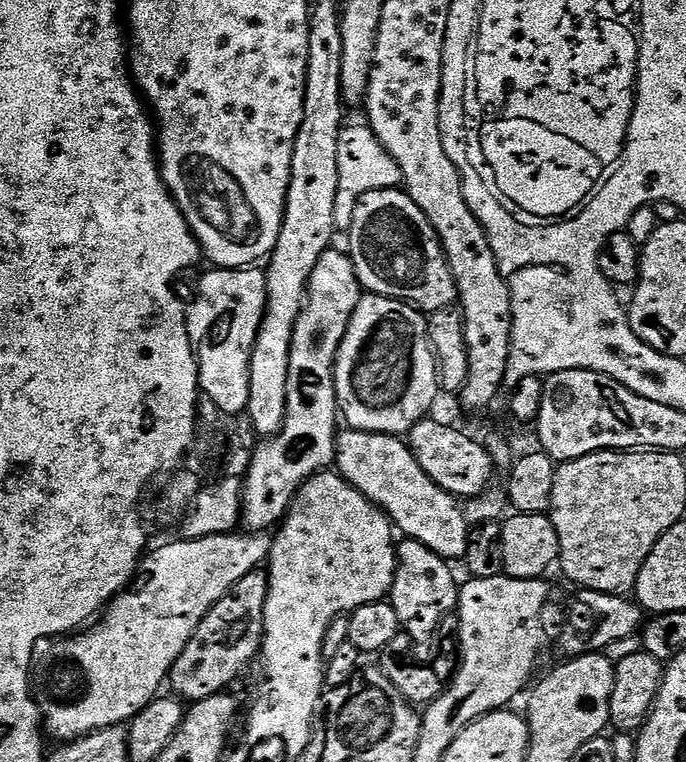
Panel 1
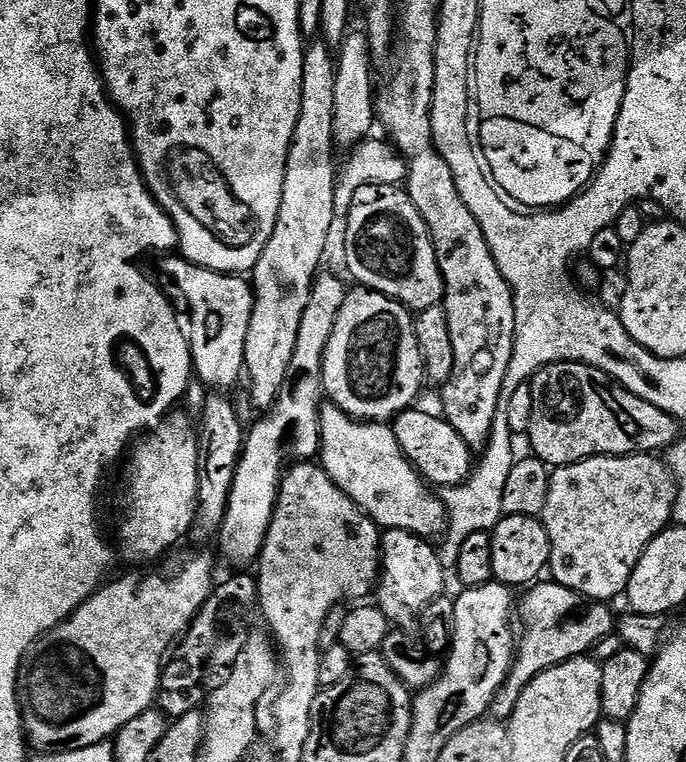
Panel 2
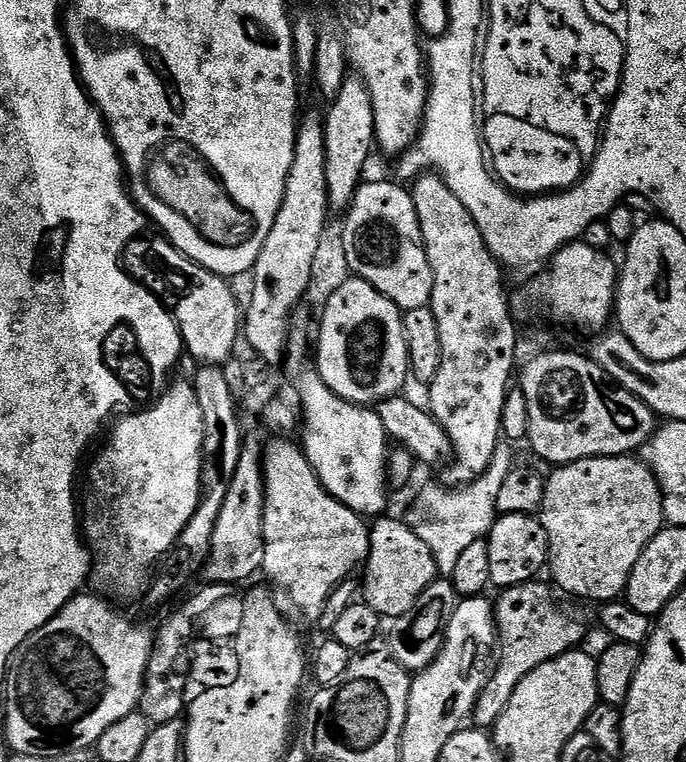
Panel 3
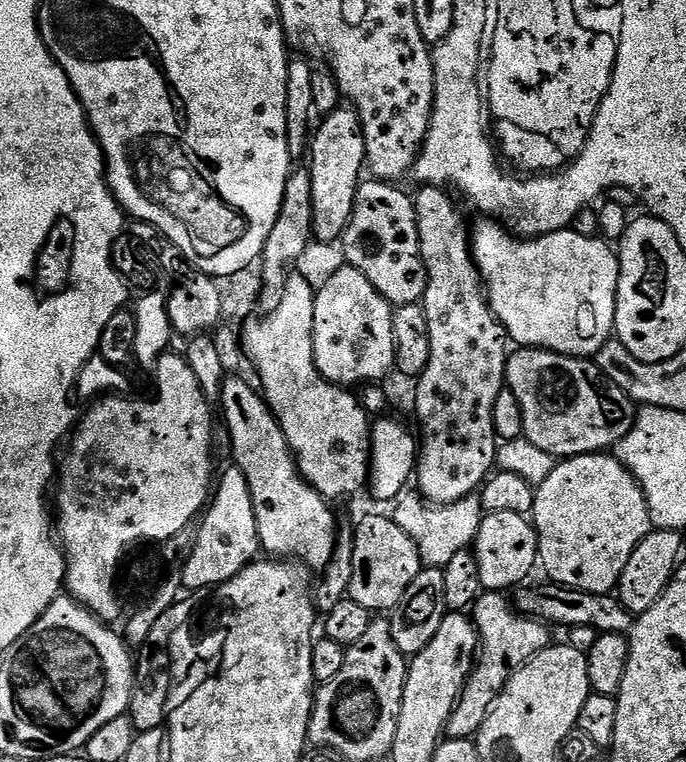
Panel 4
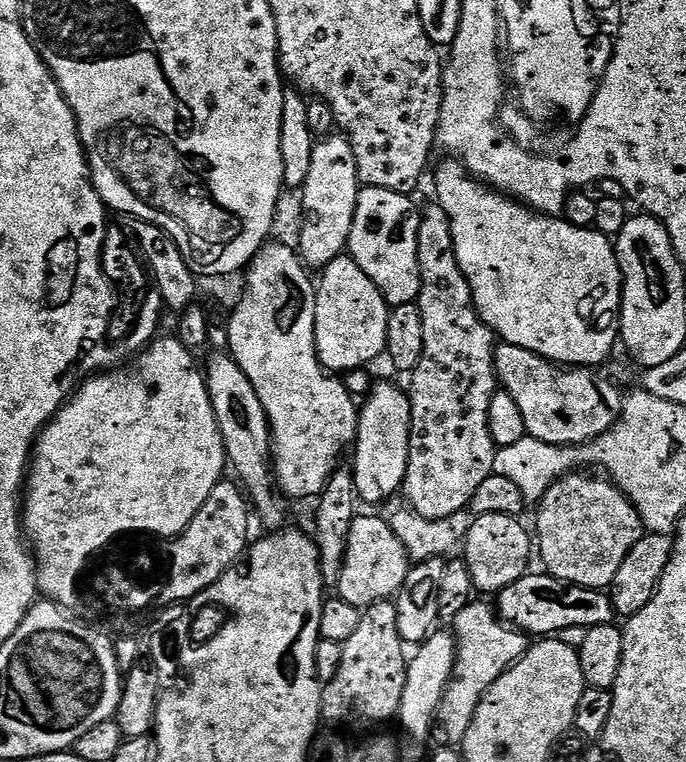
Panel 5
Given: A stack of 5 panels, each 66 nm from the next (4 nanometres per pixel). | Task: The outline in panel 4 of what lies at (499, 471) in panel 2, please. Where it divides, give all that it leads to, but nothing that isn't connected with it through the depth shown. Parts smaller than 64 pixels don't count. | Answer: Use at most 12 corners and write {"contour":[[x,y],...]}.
{"contour":[[408,490],[392,520],[427,567],[472,548],[485,518],[479,495],[431,504]]}

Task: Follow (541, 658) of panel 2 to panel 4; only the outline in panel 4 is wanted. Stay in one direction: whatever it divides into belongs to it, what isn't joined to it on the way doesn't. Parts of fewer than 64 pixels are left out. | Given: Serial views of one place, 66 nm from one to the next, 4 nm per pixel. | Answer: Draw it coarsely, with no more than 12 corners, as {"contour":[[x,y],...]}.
{"contour":[[504,592],[470,609],[478,659],[446,729],[475,737],[508,679],[553,643]]}

